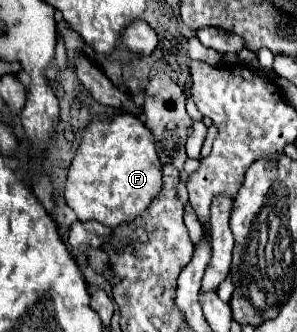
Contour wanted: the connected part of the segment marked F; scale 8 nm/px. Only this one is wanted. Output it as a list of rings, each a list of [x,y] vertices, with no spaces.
[[[130,113],[116,115],[110,123],[106,123],[106,115],[96,115],[82,135],[64,189],[66,203],[78,215],[78,221],[96,219],[114,229],[144,213],[160,189],[162,163],[148,127]]]

